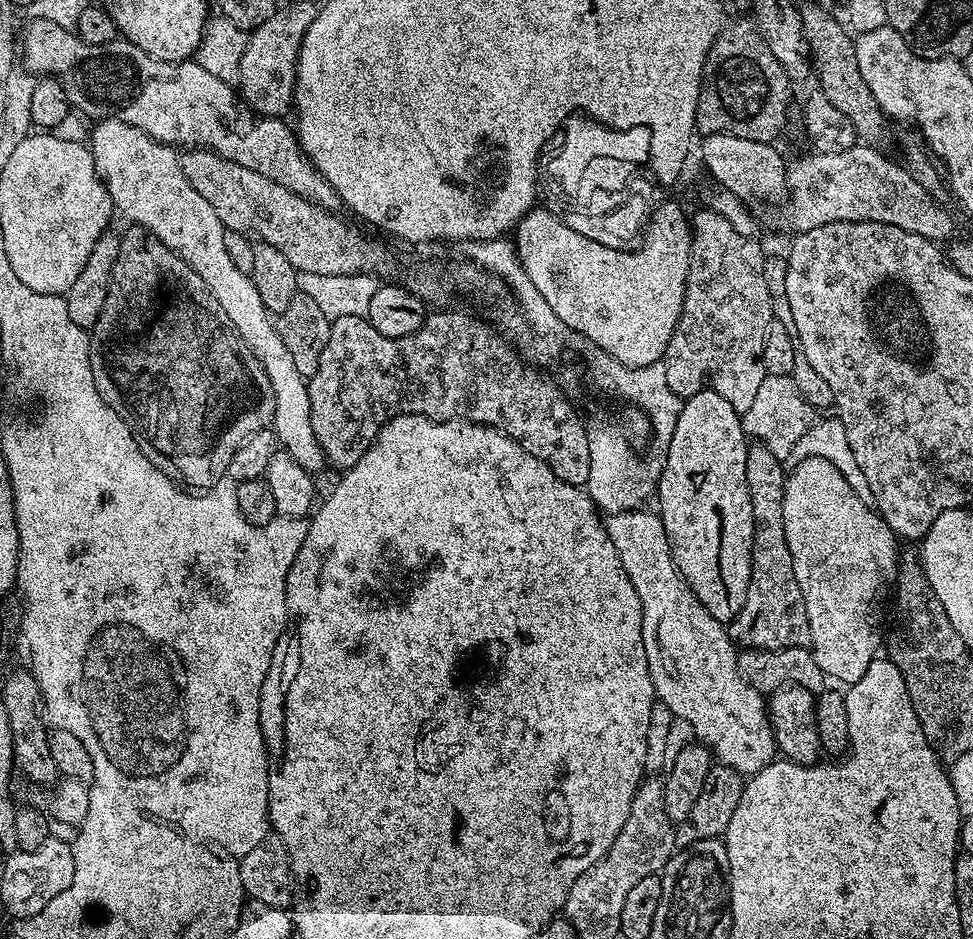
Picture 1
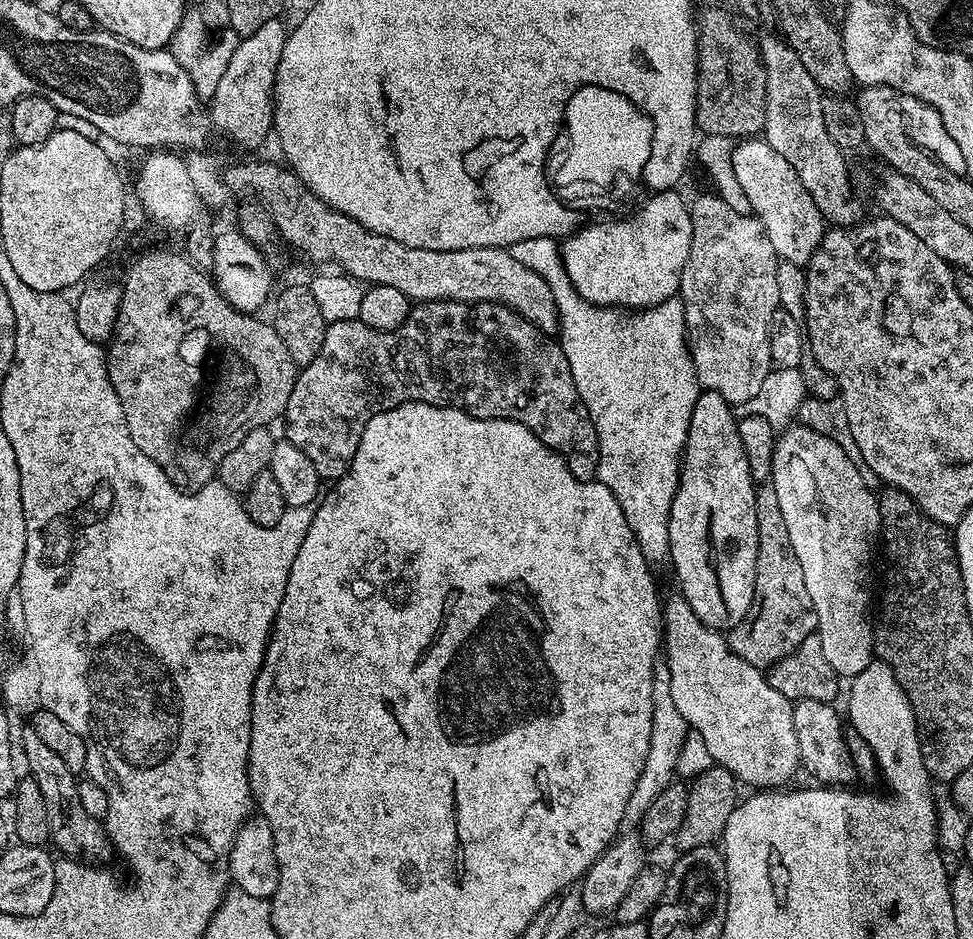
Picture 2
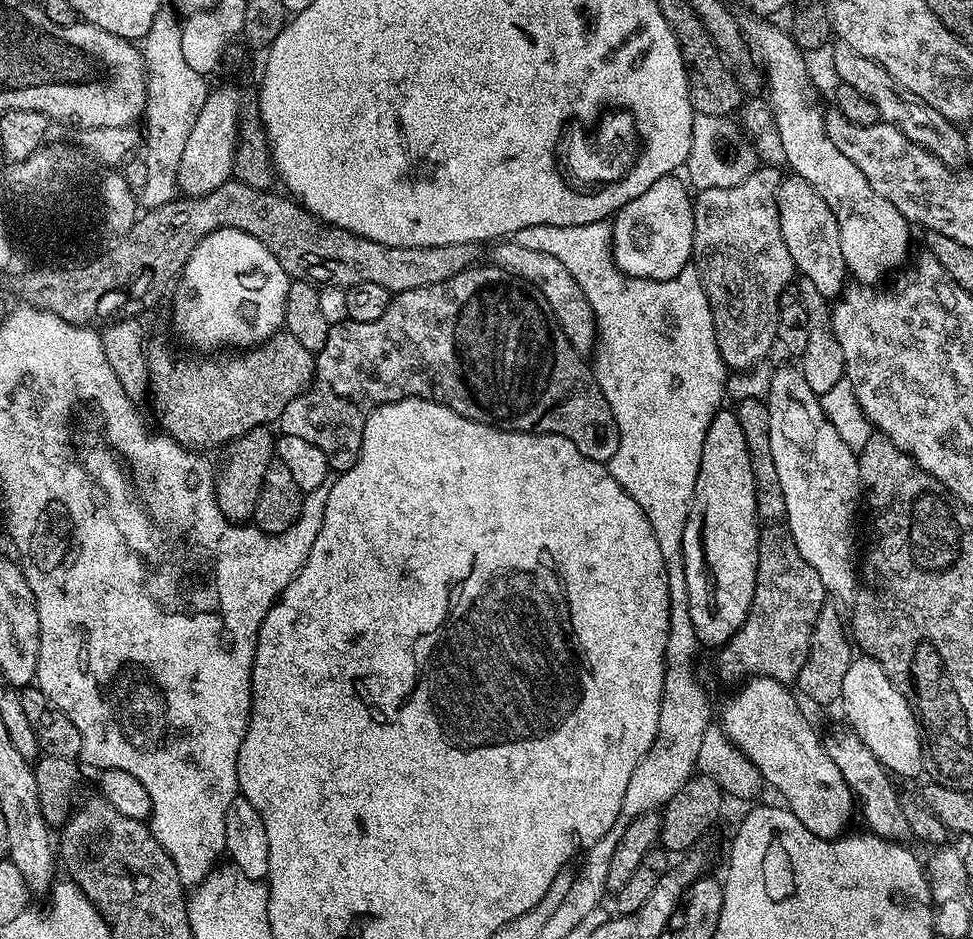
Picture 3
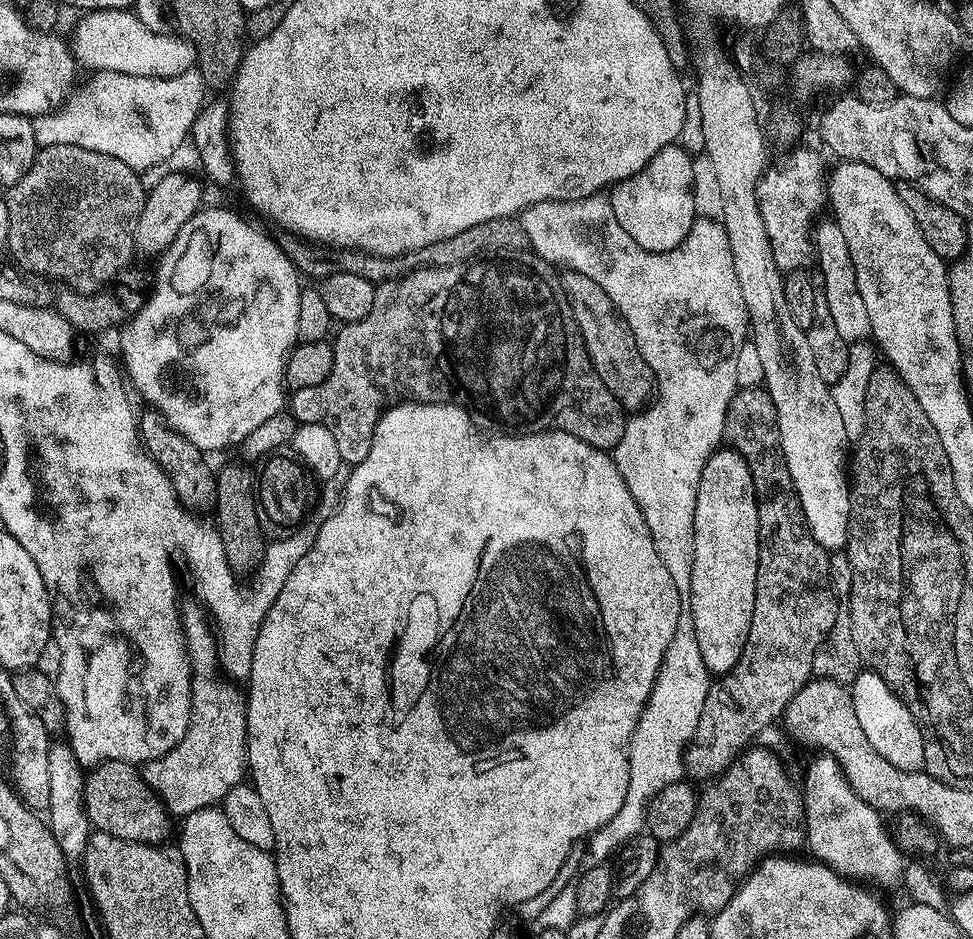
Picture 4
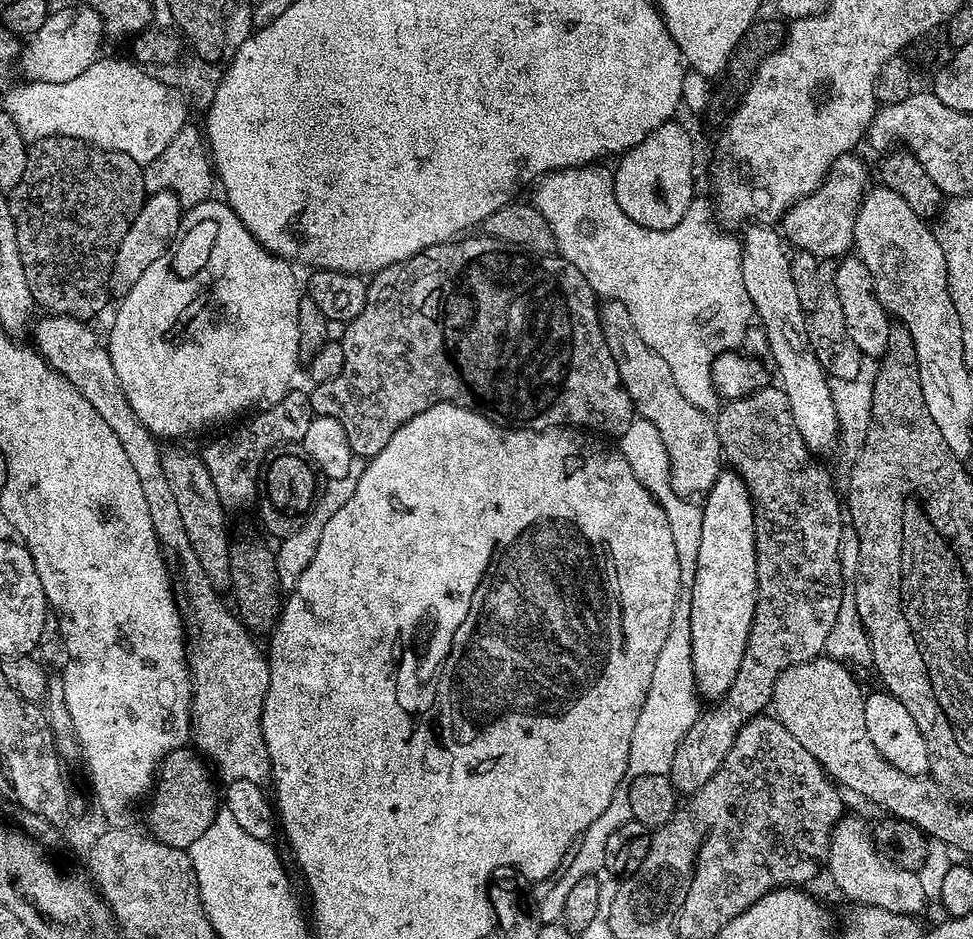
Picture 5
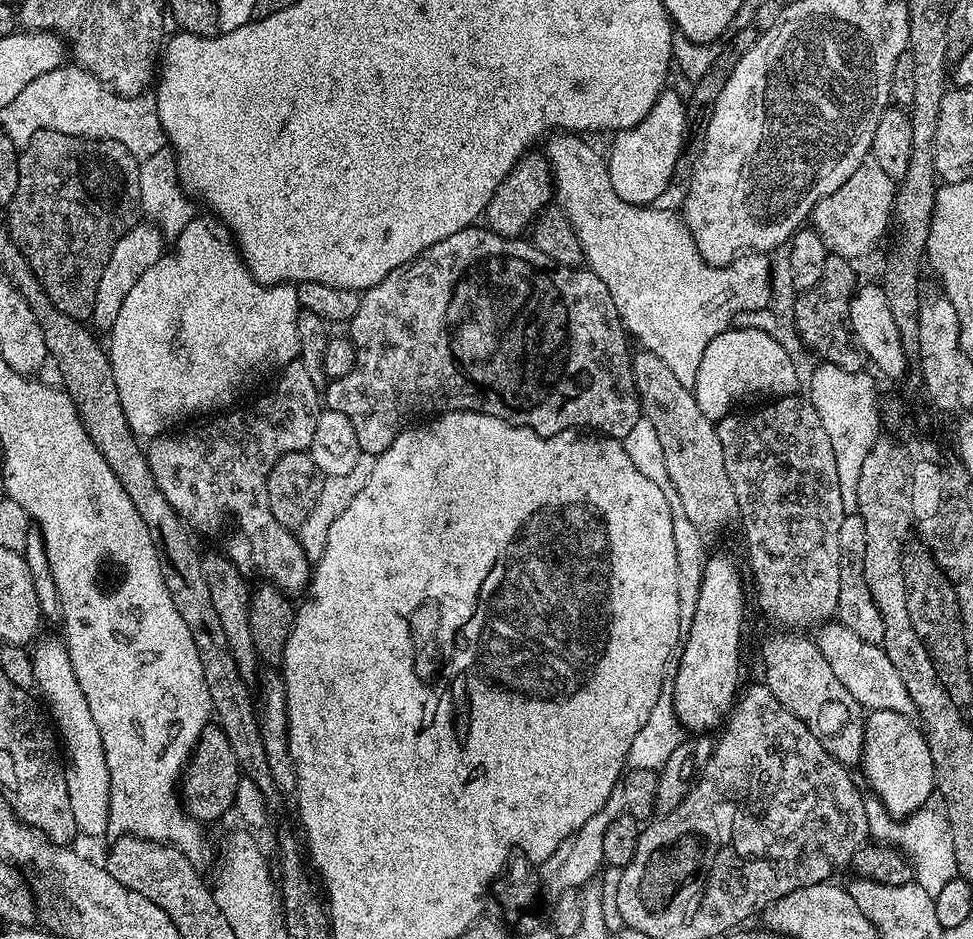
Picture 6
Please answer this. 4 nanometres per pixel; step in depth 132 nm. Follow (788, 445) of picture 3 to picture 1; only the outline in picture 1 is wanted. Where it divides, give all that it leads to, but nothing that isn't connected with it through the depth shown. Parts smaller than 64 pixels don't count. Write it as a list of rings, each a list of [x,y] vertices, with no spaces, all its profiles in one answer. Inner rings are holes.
[[[806,456],[799,461],[801,464],[796,469],[787,473],[784,481],[784,500],[782,502],[782,518],[786,530],[786,542],[790,546],[790,558],[794,566],[794,578],[798,578],[798,586],[802,590],[802,598],[806,602],[806,618],[810,626],[810,651],[812,657],[818,662],[818,666],[829,681],[841,680],[844,686],[851,686],[866,674],[866,666],[877,659],[879,650],[882,648],[882,628],[880,632],[880,619],[884,616],[884,603],[889,603],[890,593],[893,591],[896,577],[898,575],[898,559],[896,560],[896,544],[898,537],[886,526],[879,512],[863,495],[852,489],[852,484],[847,480],[845,473],[833,461],[822,456]]]

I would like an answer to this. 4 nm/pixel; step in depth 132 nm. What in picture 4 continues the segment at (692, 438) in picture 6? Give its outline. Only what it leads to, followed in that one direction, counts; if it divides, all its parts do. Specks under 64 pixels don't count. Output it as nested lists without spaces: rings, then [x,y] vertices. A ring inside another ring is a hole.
[[[571,270],[559,273],[560,285],[568,299],[576,329],[582,334],[584,349],[588,352],[588,361],[598,378],[618,398],[625,410],[640,410],[649,403],[654,392],[654,381],[650,366],[642,358],[638,346],[634,342],[634,334],[630,334],[630,326],[620,317],[620,312],[610,302],[610,294],[598,286],[586,274],[578,274]]]

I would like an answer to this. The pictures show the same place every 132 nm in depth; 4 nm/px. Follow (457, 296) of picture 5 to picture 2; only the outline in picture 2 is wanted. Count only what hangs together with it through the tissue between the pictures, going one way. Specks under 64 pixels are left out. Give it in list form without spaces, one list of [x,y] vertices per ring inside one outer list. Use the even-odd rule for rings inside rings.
[[[425,300],[417,303],[409,311],[408,316],[392,332],[379,332],[373,328],[367,328],[358,318],[350,321],[334,321],[329,323],[324,330],[322,338],[322,350],[318,350],[318,358],[314,362],[303,365],[297,371],[294,390],[290,390],[290,398],[284,407],[282,425],[287,443],[298,446],[310,462],[314,462],[314,470],[318,470],[321,481],[335,482],[341,480],[350,470],[354,462],[354,454],[358,450],[358,442],[362,438],[362,430],[366,430],[366,422],[374,418],[374,414],[383,412],[386,408],[397,408],[399,404],[437,404],[440,408],[457,408],[476,416],[479,420],[513,420],[530,429],[547,448],[554,449],[563,456],[568,464],[570,474],[579,480],[596,480],[596,467],[598,466],[598,434],[592,425],[592,419],[588,417],[588,411],[580,402],[580,395],[574,386],[574,378],[570,374],[570,364],[566,362],[566,354],[559,343],[551,335],[545,334],[531,324],[526,318],[522,318],[512,308],[505,304],[463,304],[461,300]]]

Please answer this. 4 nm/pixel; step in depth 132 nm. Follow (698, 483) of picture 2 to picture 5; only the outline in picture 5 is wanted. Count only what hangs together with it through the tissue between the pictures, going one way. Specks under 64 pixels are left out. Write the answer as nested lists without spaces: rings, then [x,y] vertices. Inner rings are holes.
[[[721,471],[714,486],[703,497],[702,507],[702,543],[698,549],[698,570],[694,574],[694,594],[690,598],[690,646],[692,655],[691,683],[695,684],[697,693],[708,702],[720,700],[738,666],[742,666],[742,654],[746,654],[746,642],[750,638],[750,626],[754,622],[756,609],[756,527],[752,498],[748,494],[746,482],[736,472]]]

